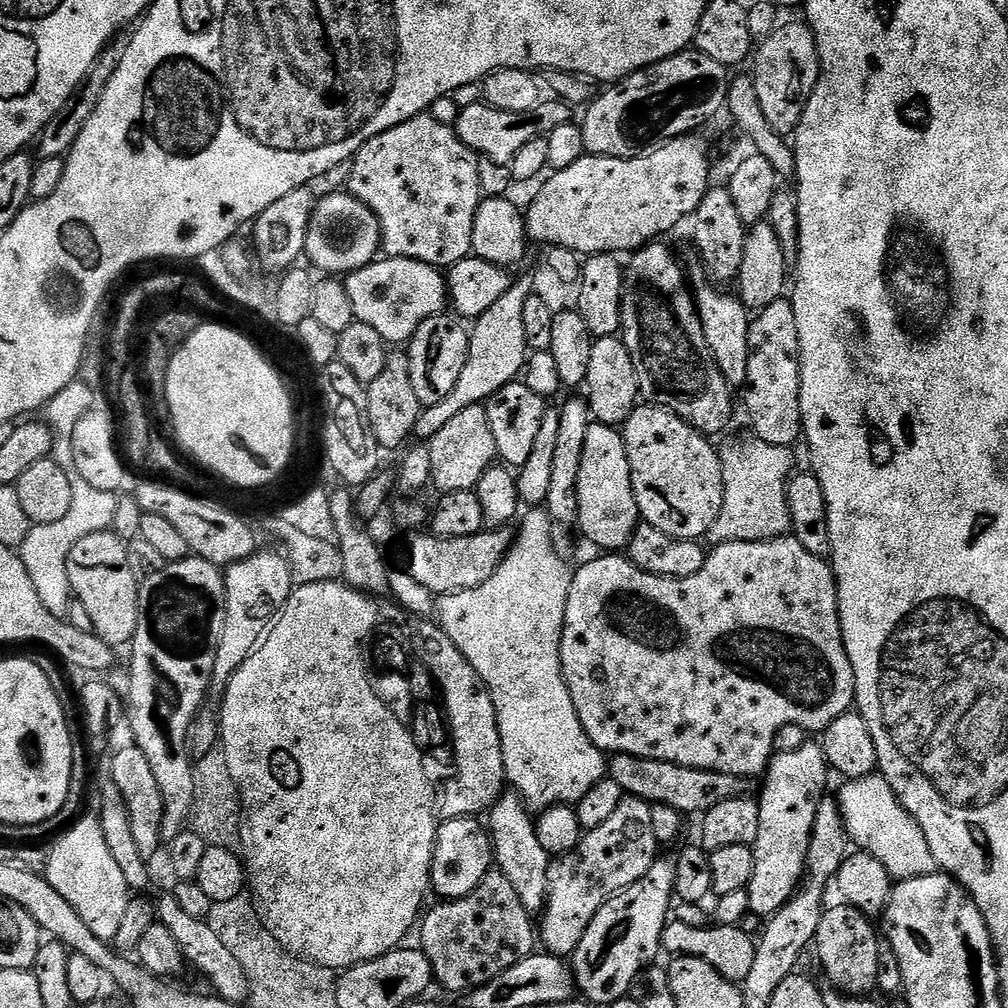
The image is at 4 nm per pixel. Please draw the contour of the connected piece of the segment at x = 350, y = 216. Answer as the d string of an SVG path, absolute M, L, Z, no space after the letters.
M347 190L320 196L308 223L304 256L313 269L321 268L324 274L347 274L364 268L377 259L382 248L378 218L359 198Z

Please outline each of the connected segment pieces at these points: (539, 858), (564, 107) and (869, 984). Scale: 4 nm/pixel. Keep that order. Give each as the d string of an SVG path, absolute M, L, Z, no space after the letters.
M505 791L486 816L488 835L492 838L495 867L514 885L522 906L530 914L543 913L548 901L548 865L550 857L538 842L536 825L519 792Z
M541 99L540 105L529 112L498 110L483 102L460 109L455 122L456 137L477 157L493 160L499 164L511 165L514 154L526 146L526 142L537 138L547 138L558 126L566 126L572 119L573 109L563 100Z
M836 902L833 908L832 905L825 907L824 916L820 919L814 952L820 955L820 964L828 975L827 983L850 996L862 996L876 988L878 942L881 937L877 929L876 932L872 929L872 924L869 917L843 902Z

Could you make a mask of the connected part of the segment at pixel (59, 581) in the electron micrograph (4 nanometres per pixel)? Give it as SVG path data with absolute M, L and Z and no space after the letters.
M77 378L62 390L58 390L58 394L42 412L43 419L54 433L51 459L56 460L58 466L62 466L62 470L66 470L70 478L72 491L70 510L66 510L65 516L58 518L58 522L32 524L25 541L18 549L19 558L26 566L26 574L30 574L30 582L34 582L34 591L38 593L38 598L42 598L42 606L46 606L50 614L61 618L67 617L68 608L74 599L68 573L70 550L74 550L74 546L82 538L95 532L111 529L114 513L118 511L117 493L97 490L96 487L90 486L90 482L86 482L86 478L78 474L78 466L74 466L74 446L72 445L74 426L78 426L82 414L86 414L97 403L91 386L83 384L82 380Z

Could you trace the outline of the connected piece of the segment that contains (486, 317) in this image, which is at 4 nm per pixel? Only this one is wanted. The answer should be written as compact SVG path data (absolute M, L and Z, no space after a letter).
M530 274L519 276L513 281L510 290L502 294L486 313L477 319L469 331L466 365L462 368L454 389L442 402L427 405L415 423L413 439L419 443L430 442L451 418L472 405L485 403L505 385L513 383L527 363L528 343L523 333L523 307L526 298L535 293L536 280Z

